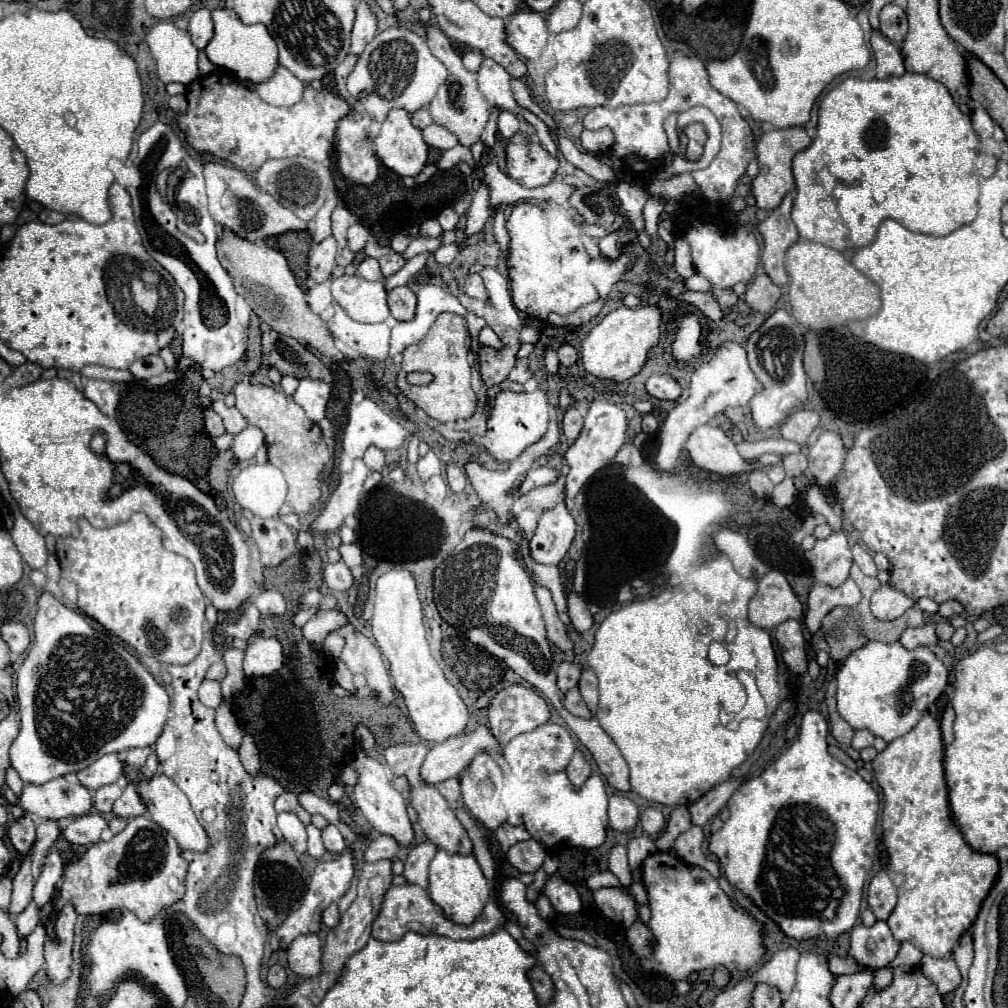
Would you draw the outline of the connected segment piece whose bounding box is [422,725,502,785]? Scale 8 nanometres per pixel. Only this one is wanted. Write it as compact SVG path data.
M478 725L476 731L446 739L444 743L436 743L428 751L428 757L422 765L424 781L438 785L440 781L458 777L478 753L488 753L492 759L502 761L500 741L486 725Z

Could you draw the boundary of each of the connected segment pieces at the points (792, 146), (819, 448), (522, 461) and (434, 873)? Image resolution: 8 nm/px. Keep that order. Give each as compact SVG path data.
M788 127L788 129L774 129L774 131L766 131L758 145L756 145L756 153L758 153L758 165L760 165L760 173L758 177L752 181L752 193L756 197L756 207L760 209L776 209L780 205L780 201L784 199L784 195L794 189L794 177L792 177L792 157L806 149L810 145L810 137L802 127Z
M822 431L818 441L810 447L806 477L816 485L830 485L842 471L846 447L842 437L834 431Z
M552 417L552 419L550 419L550 427L548 427L548 435L544 435L544 439L540 439L540 443L534 443L532 447L528 447L528 451L524 451L524 455L520 455L520 459L516 459L506 471L498 473L488 470L482 468L480 464L474 463L474 461L466 465L466 475L470 477L470 481L472 481L472 485L474 485L476 493L478 493L478 497L480 497L480 501L484 503L484 507L486 507L488 511L494 511L494 513L496 513L496 517L498 517L500 523L508 525L508 523L514 523L514 521L516 521L516 515L514 515L514 511L512 511L512 495L510 495L510 489L512 489L512 485L516 483L516 479L518 479L522 473L526 473L528 469L534 467L534 463L540 459L540 455L546 455L546 451L550 451L550 449L558 443L558 437L560 437L558 421L556 421L556 417Z
M438 849L436 857L430 863L430 887L428 887L432 901L444 909L448 919L454 923L474 923L476 915L484 909L484 905L490 899L490 887L488 881L476 861L476 857L462 855L462 853L446 853L444 849Z

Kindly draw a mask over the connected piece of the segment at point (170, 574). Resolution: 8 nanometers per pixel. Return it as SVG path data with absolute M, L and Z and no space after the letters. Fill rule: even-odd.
M134 513L130 521L106 529L96 529L86 519L80 519L78 525L80 535L76 539L66 537L56 541L56 557L60 559L66 577L70 577L78 587L78 611L104 625L108 631L114 631L124 643L128 643L138 653L154 655L160 663L186 665L196 659L204 639L206 599L196 583L196 571L192 563L182 555L164 549L160 529L154 527L144 513ZM146 625L150 625L166 639L164 649L154 651L150 647Z

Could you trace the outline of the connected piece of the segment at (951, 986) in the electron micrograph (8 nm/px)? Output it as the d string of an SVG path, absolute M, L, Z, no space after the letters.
M930 955L922 957L922 973L938 985L940 995L954 991L960 985L960 971L954 959L934 959Z

